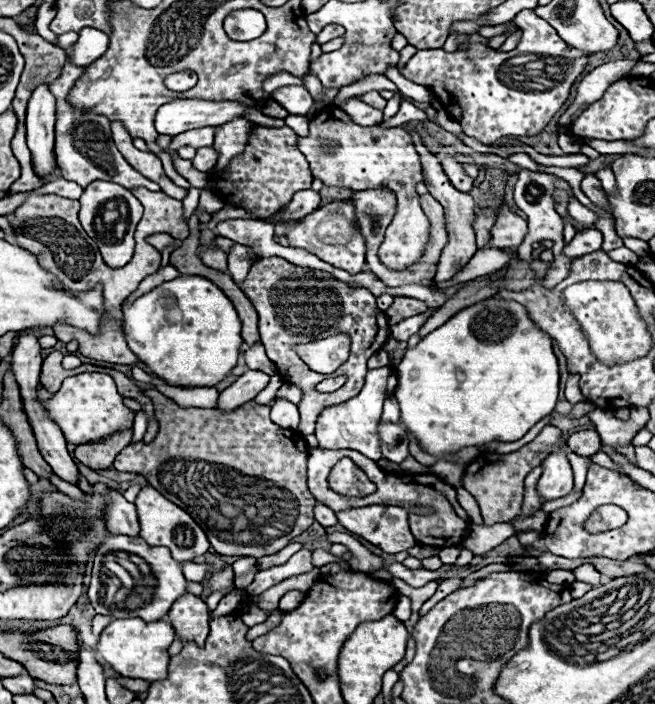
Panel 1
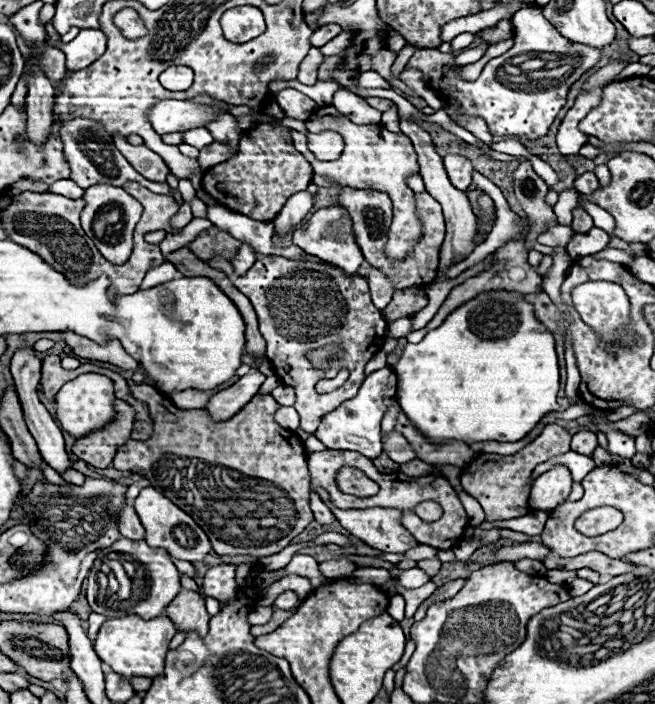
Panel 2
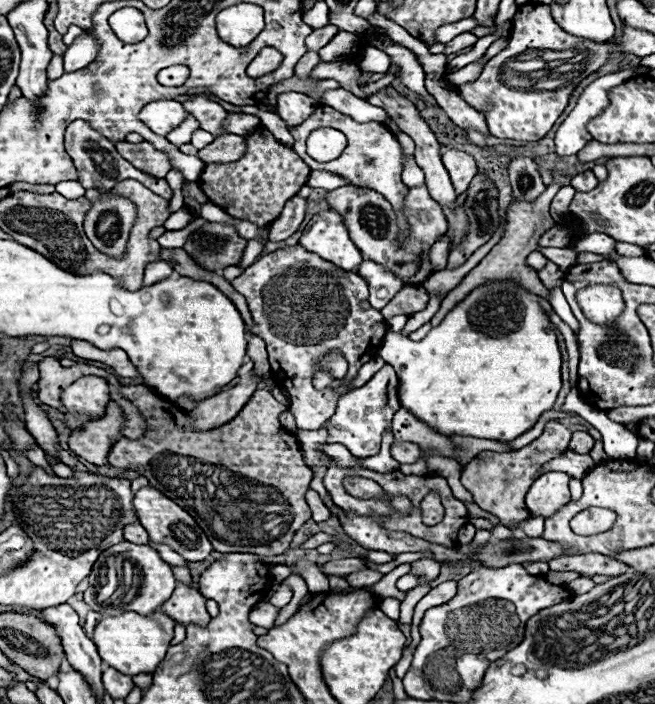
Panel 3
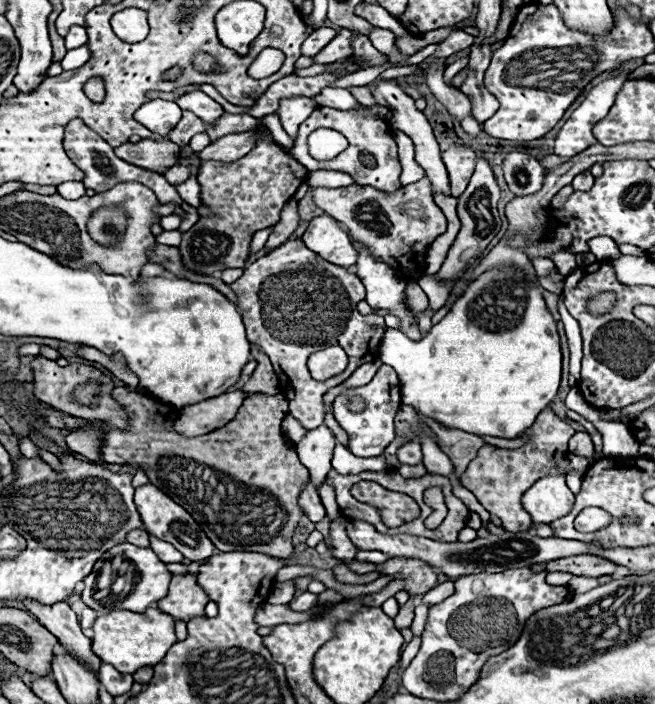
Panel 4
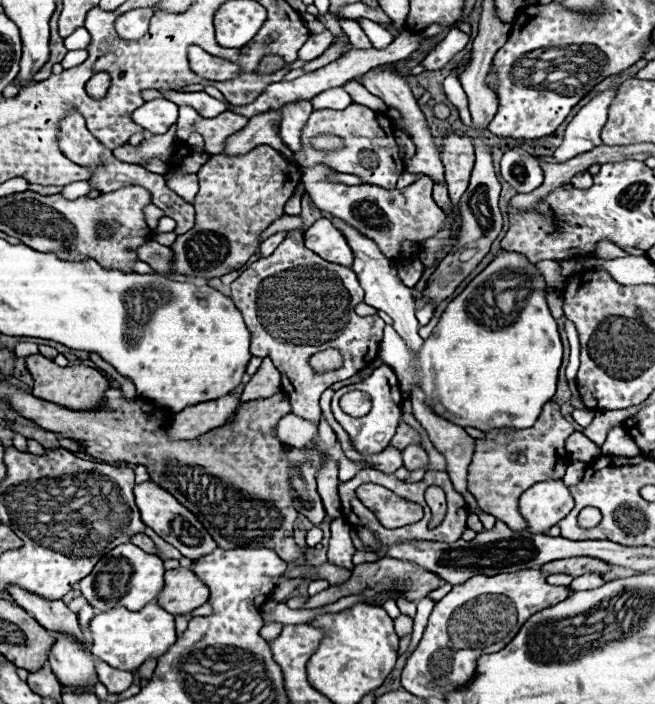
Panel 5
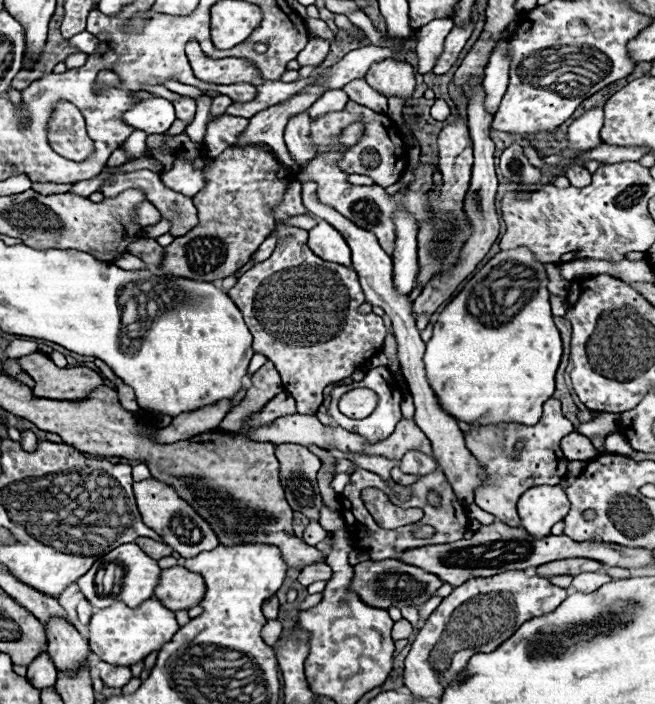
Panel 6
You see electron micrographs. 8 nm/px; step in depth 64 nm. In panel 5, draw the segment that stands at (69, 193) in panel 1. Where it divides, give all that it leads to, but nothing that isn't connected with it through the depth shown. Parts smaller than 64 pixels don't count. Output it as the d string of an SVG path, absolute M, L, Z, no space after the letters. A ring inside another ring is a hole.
M88 180L86 182L72 182L72 184L64 186L62 196L74 200L74 198L80 198L80 196L88 196L92 190L94 190L94 186Z

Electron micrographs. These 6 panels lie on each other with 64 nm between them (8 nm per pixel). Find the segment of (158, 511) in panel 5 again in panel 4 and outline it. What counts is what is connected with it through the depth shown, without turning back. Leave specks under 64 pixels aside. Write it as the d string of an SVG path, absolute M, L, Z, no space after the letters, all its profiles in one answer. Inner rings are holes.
M152 484L138 486L136 494L134 494L134 504L138 506L138 512L142 516L144 526L148 528L148 532L164 542L170 542L176 550L180 550L184 554L184 558L190 558L192 562L202 562L214 554L214 550L216 550L214 544L208 540L208 536L196 524L196 520L184 508L180 508L180 504L176 504L170 496L160 492L156 486L152 486Z

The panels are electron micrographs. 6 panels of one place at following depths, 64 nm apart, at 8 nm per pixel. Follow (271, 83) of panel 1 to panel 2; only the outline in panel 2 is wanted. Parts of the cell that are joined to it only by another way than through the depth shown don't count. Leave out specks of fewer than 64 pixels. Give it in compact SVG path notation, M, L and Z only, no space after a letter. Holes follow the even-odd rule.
M282 80L282 82L268 84L268 90L272 94L280 92L280 88L295 88L309 96L320 107L331 103L332 96L339 89L339 84L333 81L324 82L320 80L314 86L304 85L298 82L298 80Z

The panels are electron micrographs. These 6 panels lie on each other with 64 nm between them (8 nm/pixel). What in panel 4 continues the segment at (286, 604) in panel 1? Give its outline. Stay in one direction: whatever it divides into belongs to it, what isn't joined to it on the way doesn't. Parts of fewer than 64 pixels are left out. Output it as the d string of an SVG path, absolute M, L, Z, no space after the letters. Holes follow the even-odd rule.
M294 580L276 582L272 588L272 594L268 596L270 604L288 604L294 598Z

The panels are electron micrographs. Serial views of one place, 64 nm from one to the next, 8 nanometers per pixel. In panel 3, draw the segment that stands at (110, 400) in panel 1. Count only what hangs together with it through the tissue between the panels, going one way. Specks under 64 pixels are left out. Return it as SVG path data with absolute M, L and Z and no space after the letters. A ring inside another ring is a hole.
M84 376L62 392L62 402L68 408L64 424L70 430L82 428L82 424L106 412L108 384L98 376Z

